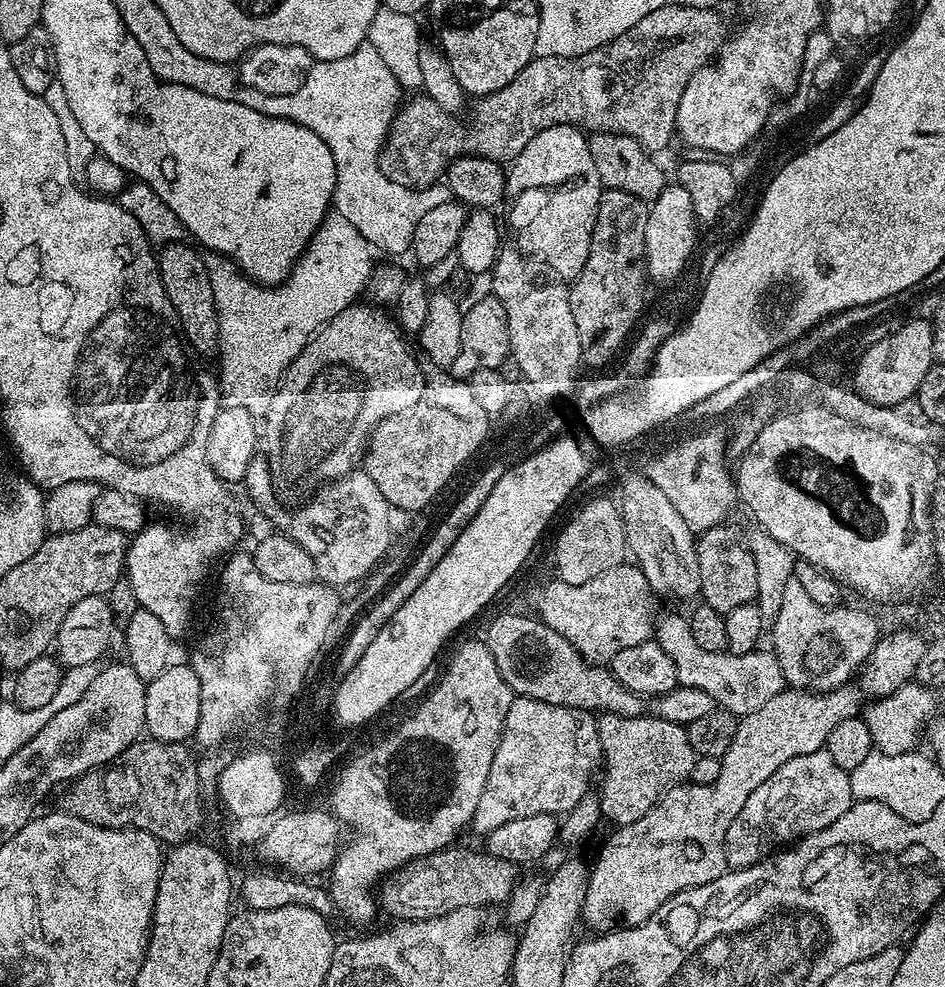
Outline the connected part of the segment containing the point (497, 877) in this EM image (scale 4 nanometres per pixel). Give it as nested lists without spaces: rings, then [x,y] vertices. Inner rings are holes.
[[[449,846],[434,854],[411,860],[403,869],[389,873],[383,879],[378,898],[381,907],[396,922],[429,920],[456,909],[485,907],[494,902],[505,903],[519,881],[519,867],[504,858],[490,855],[486,850]]]

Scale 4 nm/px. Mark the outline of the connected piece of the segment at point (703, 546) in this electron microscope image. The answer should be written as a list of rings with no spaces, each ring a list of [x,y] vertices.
[[[717,526],[699,533],[696,543],[698,567],[701,570],[700,596],[703,603],[715,612],[726,614],[740,606],[756,603],[758,594],[758,569],[750,554],[747,543],[736,537],[732,528]]]

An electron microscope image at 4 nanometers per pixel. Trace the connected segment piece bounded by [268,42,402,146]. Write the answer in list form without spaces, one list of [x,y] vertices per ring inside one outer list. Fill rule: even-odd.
[[[366,42],[346,58],[315,61],[306,82],[292,95],[273,97],[268,110],[275,117],[292,119],[306,126],[322,138],[326,146],[336,144],[336,140],[384,142],[395,120],[400,95],[402,89],[392,71],[378,51]]]

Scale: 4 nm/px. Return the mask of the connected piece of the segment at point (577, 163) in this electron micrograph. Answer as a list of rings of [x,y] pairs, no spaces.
[[[568,125],[548,127],[536,134],[509,163],[505,173],[505,193],[512,198],[528,189],[577,189],[591,184],[600,184],[600,179],[588,139],[583,131]]]

